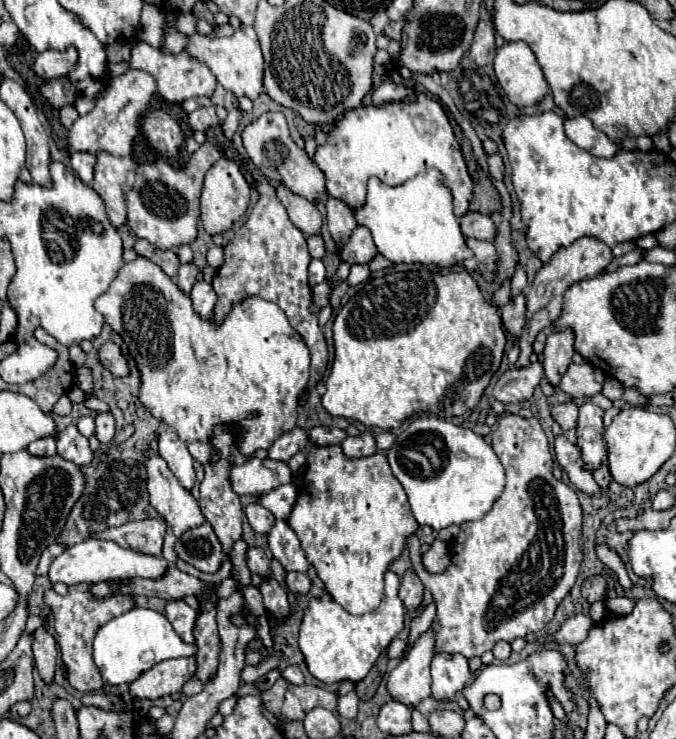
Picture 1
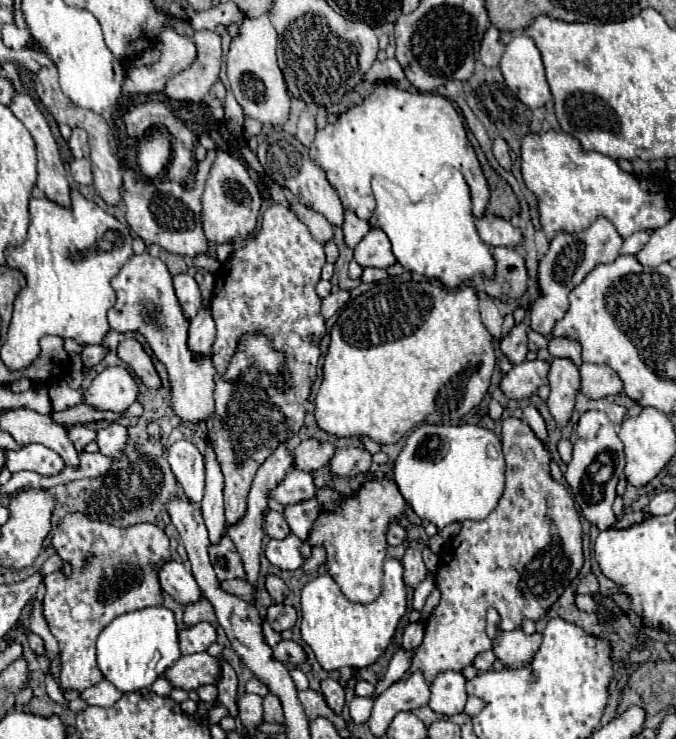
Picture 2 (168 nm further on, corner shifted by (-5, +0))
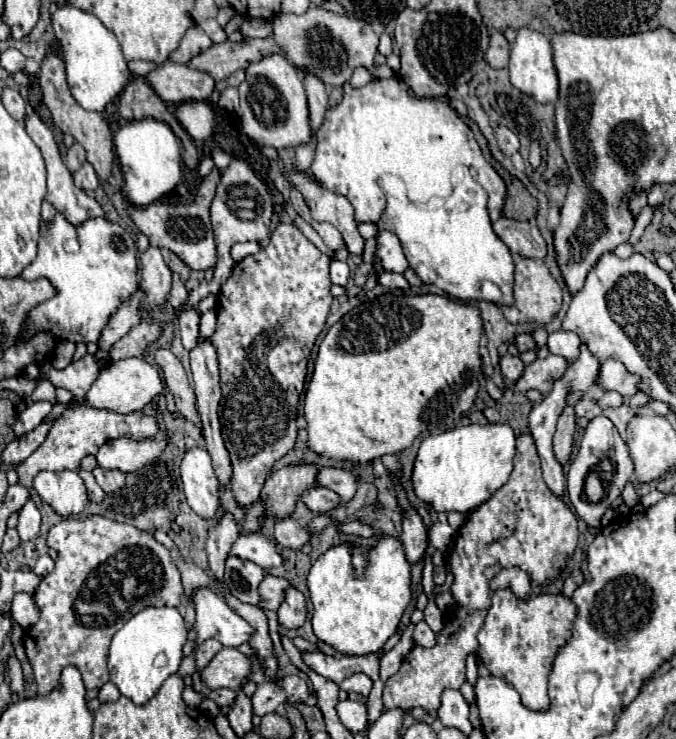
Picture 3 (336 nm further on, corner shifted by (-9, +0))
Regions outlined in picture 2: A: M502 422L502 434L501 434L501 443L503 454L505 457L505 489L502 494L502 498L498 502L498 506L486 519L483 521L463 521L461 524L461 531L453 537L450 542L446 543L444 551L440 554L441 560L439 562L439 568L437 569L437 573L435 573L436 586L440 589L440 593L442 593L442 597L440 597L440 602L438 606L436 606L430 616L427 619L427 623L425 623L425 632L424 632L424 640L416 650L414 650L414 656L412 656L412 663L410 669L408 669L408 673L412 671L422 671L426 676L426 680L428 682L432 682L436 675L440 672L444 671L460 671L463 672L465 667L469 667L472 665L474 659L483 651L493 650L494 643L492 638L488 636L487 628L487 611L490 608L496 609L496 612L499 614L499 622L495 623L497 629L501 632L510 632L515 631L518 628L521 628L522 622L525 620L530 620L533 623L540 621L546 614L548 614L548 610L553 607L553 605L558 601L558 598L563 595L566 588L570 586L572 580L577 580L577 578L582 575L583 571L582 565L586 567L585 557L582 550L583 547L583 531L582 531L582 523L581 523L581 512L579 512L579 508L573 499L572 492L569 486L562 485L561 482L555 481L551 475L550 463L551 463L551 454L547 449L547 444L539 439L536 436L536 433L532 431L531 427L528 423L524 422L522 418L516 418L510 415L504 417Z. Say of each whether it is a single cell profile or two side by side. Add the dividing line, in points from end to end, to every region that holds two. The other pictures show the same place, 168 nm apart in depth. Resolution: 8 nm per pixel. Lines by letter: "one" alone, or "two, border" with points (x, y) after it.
A: one

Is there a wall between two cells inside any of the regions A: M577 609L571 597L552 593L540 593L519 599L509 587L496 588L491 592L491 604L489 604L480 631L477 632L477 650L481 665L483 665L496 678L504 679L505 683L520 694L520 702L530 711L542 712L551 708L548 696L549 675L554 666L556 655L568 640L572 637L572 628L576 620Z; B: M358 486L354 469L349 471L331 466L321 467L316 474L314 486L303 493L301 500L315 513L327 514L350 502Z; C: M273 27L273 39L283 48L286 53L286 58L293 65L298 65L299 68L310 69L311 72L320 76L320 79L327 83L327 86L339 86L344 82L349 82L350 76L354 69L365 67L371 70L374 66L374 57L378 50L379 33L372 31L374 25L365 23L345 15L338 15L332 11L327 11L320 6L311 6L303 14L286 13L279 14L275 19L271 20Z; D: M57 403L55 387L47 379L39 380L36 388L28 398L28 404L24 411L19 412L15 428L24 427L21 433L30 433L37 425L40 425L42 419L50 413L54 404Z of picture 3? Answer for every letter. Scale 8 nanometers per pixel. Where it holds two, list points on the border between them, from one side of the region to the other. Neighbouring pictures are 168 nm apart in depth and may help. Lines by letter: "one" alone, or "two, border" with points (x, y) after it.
A: one
B: two, border (315, 484), (330, 488), (345, 502)
C: one
D: two, border (28, 401), (45, 399), (53, 404)

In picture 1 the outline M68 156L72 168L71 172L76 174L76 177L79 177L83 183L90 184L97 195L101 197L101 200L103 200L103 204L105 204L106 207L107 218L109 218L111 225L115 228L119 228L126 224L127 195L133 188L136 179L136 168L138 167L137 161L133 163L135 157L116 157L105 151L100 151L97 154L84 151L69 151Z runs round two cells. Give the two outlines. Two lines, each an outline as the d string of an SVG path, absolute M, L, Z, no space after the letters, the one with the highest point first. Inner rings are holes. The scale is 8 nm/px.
M69 151L69 163L72 168L71 172L76 174L83 183L92 184L94 178L94 165L96 154L84 151Z
M105 151L96 154L94 178L90 186L103 200L107 218L111 225L119 228L126 224L127 195L136 179L137 161L135 157L116 157Z

